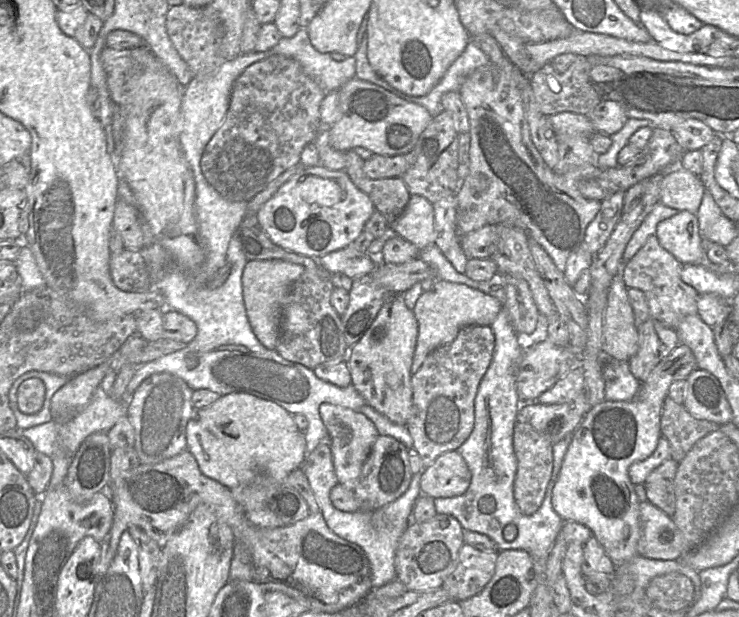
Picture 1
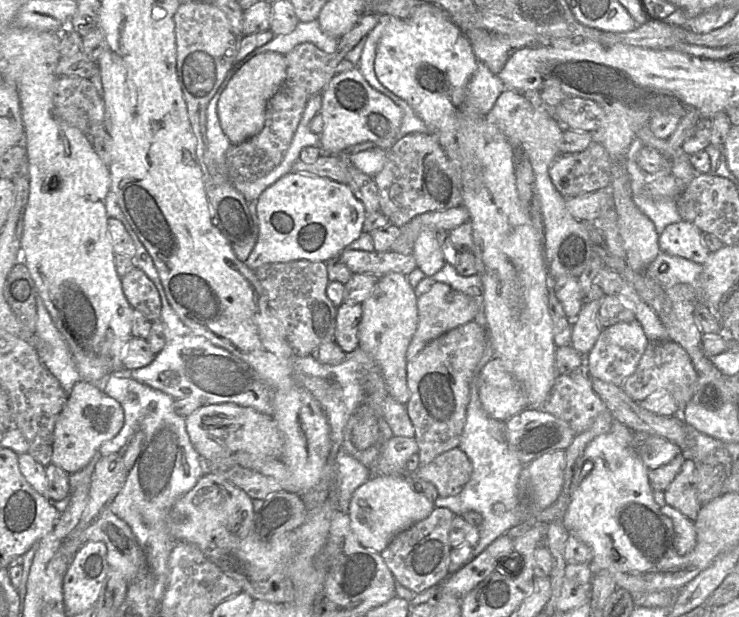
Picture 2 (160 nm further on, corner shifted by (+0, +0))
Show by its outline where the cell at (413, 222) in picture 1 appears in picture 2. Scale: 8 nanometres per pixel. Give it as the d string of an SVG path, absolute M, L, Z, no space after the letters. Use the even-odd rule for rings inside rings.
M429 228L419 233L411 248L411 253L416 260L416 267L428 277L432 277L445 264L437 233Z

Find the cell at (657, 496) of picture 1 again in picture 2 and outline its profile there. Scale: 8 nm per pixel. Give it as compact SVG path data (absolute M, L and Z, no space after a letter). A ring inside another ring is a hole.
M686 458L676 477L664 490L666 504L679 510L692 521L697 518L702 507L697 499L695 471L696 463Z

